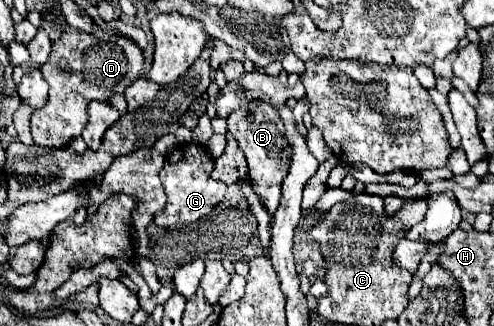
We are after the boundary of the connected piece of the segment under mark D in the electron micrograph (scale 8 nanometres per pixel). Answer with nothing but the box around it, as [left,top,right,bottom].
[32,23,144,147]

